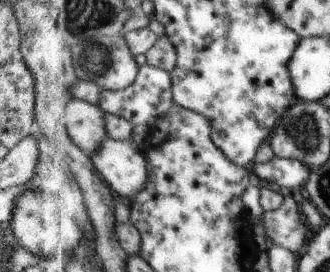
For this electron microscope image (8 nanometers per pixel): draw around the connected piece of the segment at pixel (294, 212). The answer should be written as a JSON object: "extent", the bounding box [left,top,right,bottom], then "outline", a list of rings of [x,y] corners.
{"extent":[265,196,309,254],"outline":[[[286,196],[285,204],[274,211],[265,211],[266,234],[275,245],[284,246],[299,254],[307,246],[309,226],[295,196]]]}

